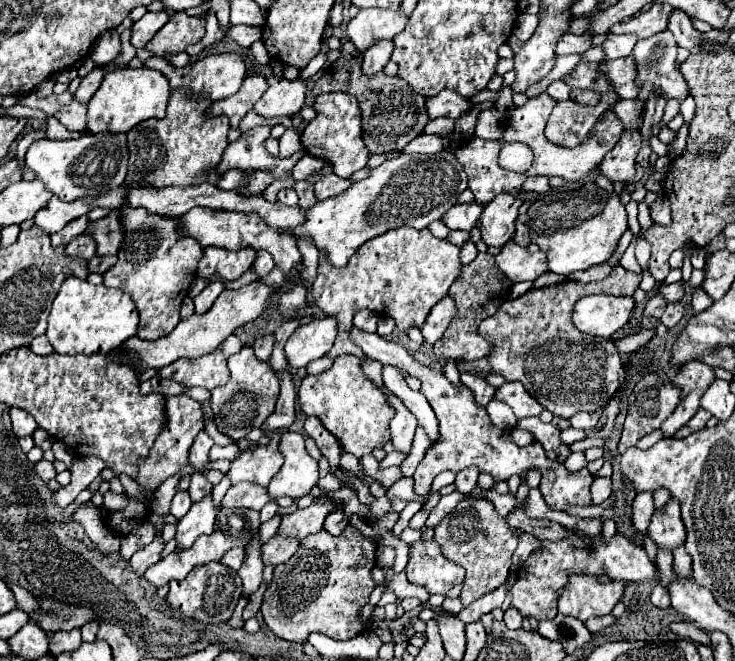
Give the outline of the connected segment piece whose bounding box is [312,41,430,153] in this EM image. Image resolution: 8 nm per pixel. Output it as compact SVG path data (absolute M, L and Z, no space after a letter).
M342 43L342 55L324 71L324 75L316 81L312 95L318 97L320 93L330 91L344 91L356 95L360 109L362 109L362 129L364 129L364 143L370 153L388 153L404 149L414 137L418 137L426 123L430 121L426 111L426 97L416 93L402 77L388 77L384 73L364 75L362 73L362 53L350 43Z

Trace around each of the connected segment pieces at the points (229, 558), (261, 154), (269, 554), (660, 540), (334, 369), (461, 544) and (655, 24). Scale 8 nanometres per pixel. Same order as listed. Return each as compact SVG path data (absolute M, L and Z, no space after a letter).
M234 547L230 553L226 553L226 557L222 557L222 563L232 567L232 569L240 569L244 559L244 549L242 547Z
M260 126L242 133L234 143L226 147L224 157L216 167L216 173L224 175L230 169L240 169L244 173L266 169L274 173L276 179L286 179L292 173L292 167L300 161L302 151L288 159L272 157L270 153L266 153L266 147L264 147L265 140L270 137L270 131L271 127Z
M274 535L270 541L262 545L262 559L266 565L286 563L298 549L300 541L288 535Z
M670 499L662 509L656 509L650 527L648 537L660 547L660 549L676 549L686 541L684 523L680 519L680 503L676 499Z
M342 355L334 361L334 365L324 371L322 375L306 375L300 389L298 389L298 397L300 397L300 407L306 415L314 415L320 419L320 423L340 441L342 451L344 453L352 453L354 457L364 457L370 455L374 449L382 447L388 439L390 439L390 429L388 423L394 417L394 407L388 403L388 399L384 397L384 393L370 383L370 379L364 377L362 373L362 365L360 359L354 355Z
M466 499L452 513L448 513L440 525L434 529L434 539L438 541L446 559L466 569L466 579L462 583L462 605L484 597L486 593L498 589L506 583L508 571L512 565L512 553L518 545L518 539L512 535L506 519L500 517L490 501L484 499Z
M654 3L650 11L646 13L640 13L638 17L632 17L628 21L620 21L616 23L610 33L634 33L638 35L638 39L646 39L646 37L652 37L656 33L662 33L666 31L668 27L668 19L672 15L674 7L666 5L666 3Z

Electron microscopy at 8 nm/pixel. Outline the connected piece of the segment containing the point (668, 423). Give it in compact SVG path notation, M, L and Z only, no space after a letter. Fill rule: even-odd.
M688 361L686 365L678 369L672 383L682 389L682 395L680 395L680 403L676 411L660 427L664 439L672 437L682 425L690 421L690 417L700 409L700 397L704 395L704 391L710 387L714 379L716 377L714 377L712 367L700 361Z

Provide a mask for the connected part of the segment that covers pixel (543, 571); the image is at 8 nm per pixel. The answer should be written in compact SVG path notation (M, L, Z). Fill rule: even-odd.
M574 529L574 535L584 539L584 547L576 549L570 539L542 541L542 545L522 563L518 571L518 581L512 587L512 605L522 613L522 617L534 617L538 621L554 619L558 613L558 589L566 585L572 573L578 575L606 575L610 579L624 581L650 581L656 573L654 563L648 559L646 551L630 543L628 539L614 535L610 541L602 541L602 535L586 535Z

